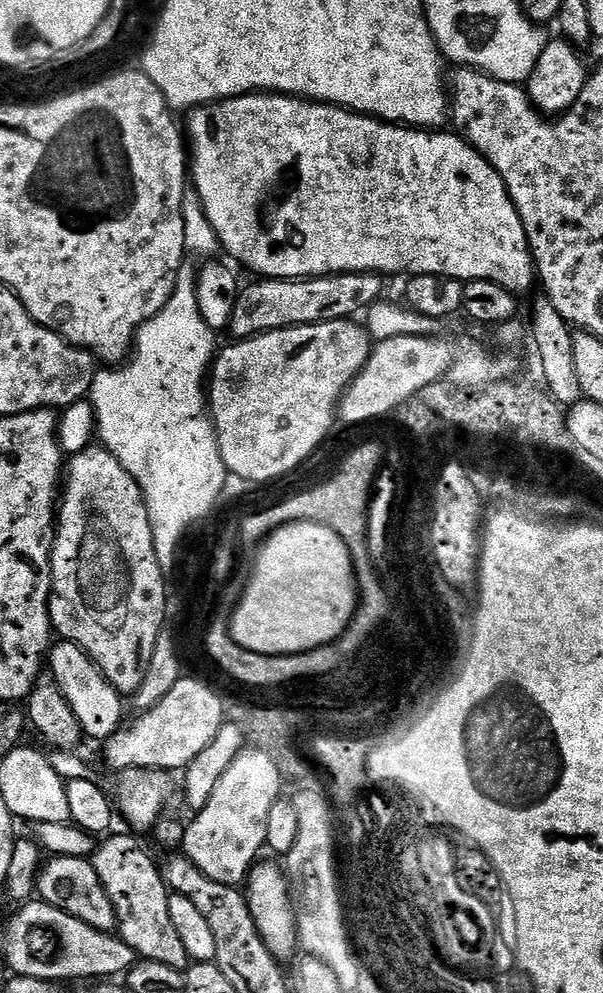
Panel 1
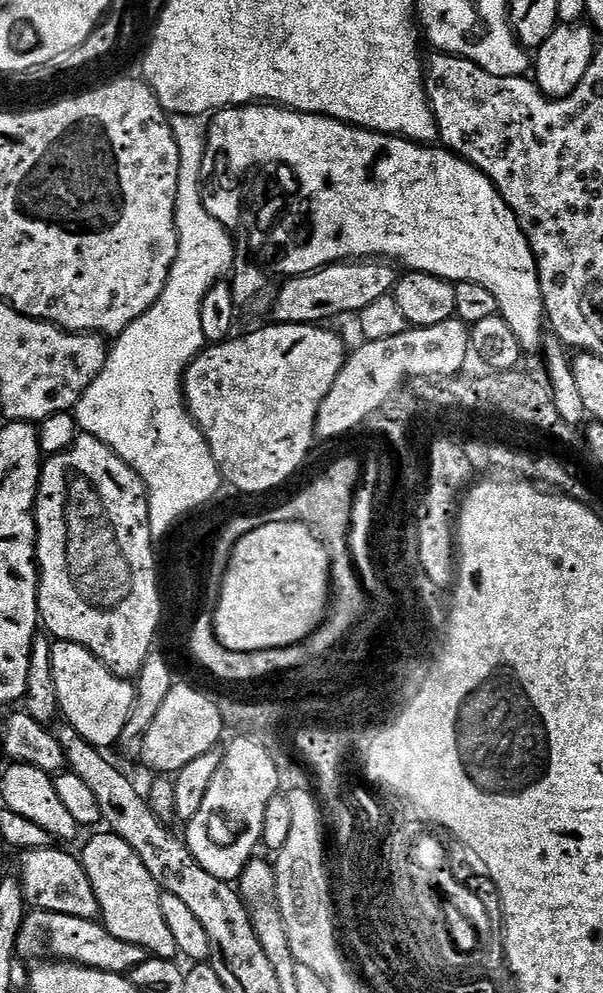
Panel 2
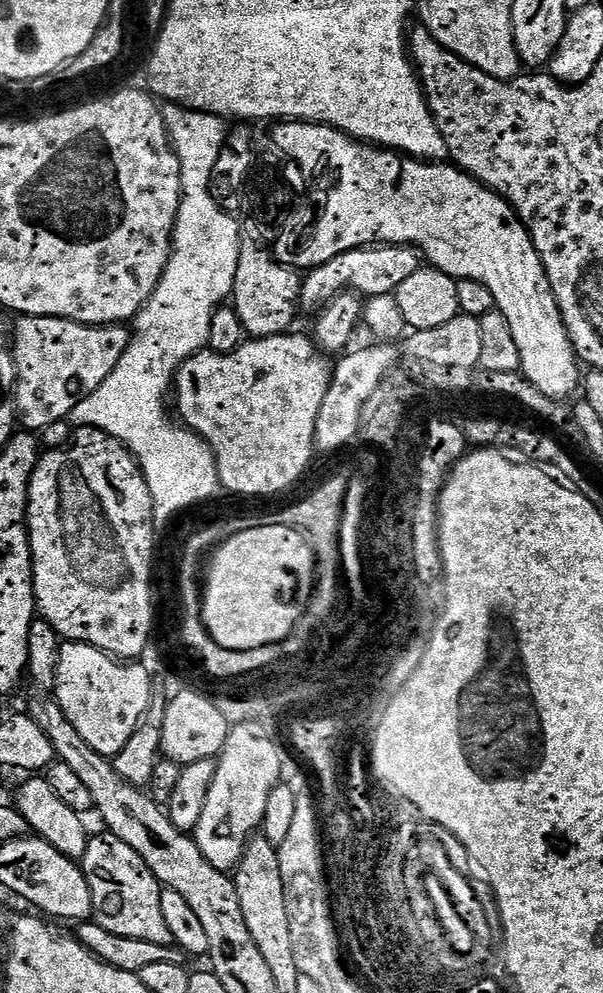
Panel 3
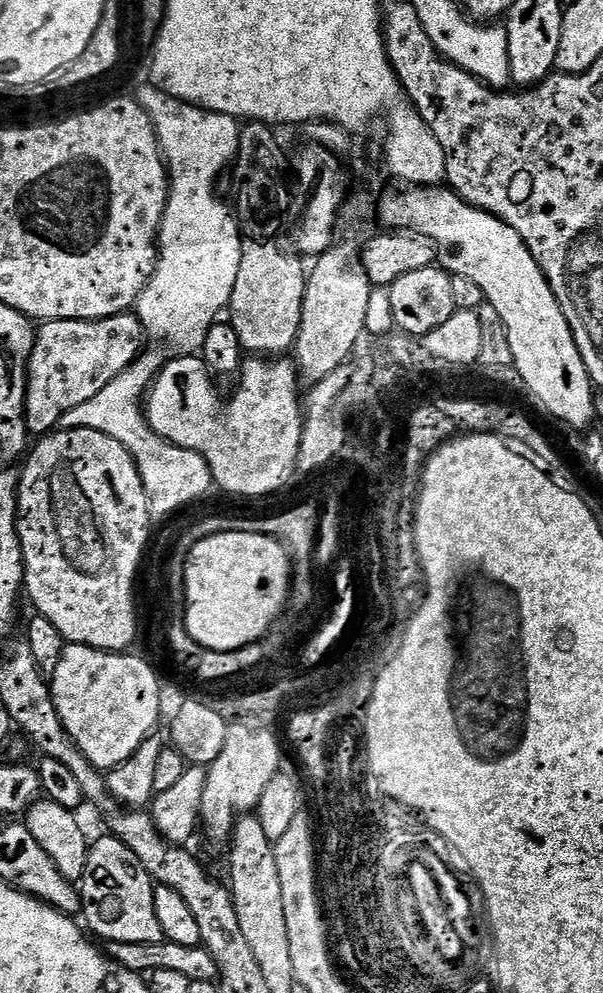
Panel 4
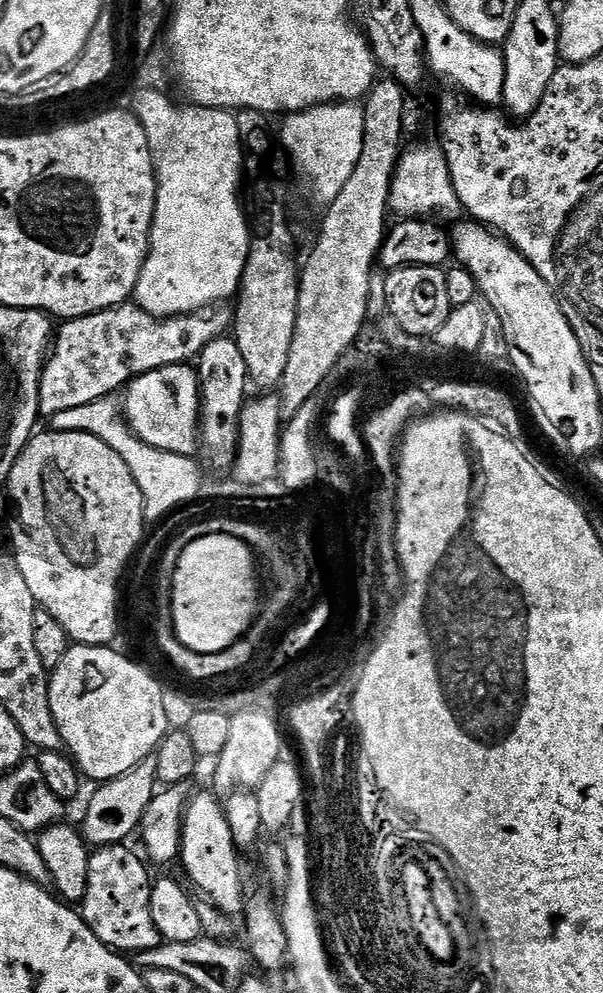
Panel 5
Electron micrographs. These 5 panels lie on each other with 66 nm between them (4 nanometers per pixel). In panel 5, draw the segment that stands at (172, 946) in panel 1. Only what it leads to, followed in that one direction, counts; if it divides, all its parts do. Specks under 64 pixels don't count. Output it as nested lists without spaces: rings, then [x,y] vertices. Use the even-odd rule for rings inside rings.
[[[124,844],[95,849],[88,857],[90,874],[82,901],[82,915],[96,937],[107,948],[121,954],[145,952],[162,943],[154,918],[150,918],[154,880],[148,877],[149,865],[141,860]]]

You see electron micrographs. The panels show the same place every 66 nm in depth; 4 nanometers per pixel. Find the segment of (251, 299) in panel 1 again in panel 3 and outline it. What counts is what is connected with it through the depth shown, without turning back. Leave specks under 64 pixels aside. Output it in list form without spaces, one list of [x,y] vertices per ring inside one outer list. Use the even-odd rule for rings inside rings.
[[[381,244],[379,246],[369,246],[367,248],[355,248],[346,254],[338,254],[329,264],[318,264],[303,277],[300,285],[299,307],[314,308],[320,310],[328,303],[329,299],[337,293],[349,291],[359,294],[364,298],[371,298],[378,295],[395,294],[398,286],[410,278],[422,266],[422,257],[419,252],[410,244]]]

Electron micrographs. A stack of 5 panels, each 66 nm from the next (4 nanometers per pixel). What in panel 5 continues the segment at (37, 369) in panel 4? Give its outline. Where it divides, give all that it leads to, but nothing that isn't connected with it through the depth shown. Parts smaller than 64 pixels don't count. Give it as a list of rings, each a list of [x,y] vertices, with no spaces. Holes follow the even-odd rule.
[[[134,302],[121,304],[119,308],[107,308],[101,312],[95,312],[89,316],[78,316],[75,318],[68,318],[63,321],[64,324],[59,325],[58,331],[54,336],[54,351],[49,355],[48,359],[44,361],[44,373],[40,379],[40,414],[41,417],[51,418],[54,414],[62,414],[62,410],[74,410],[74,406],[86,406],[95,400],[102,400],[111,397],[112,392],[119,393],[129,382],[136,379],[136,377],[146,374],[155,368],[165,368],[166,366],[174,366],[175,364],[186,364],[195,361],[199,357],[200,351],[206,346],[210,346],[210,342],[214,342],[218,337],[225,335],[233,327],[233,309],[228,306],[213,306],[211,308],[202,308],[198,312],[192,312],[189,316],[166,316],[157,318],[150,315],[146,310],[142,310]]]

